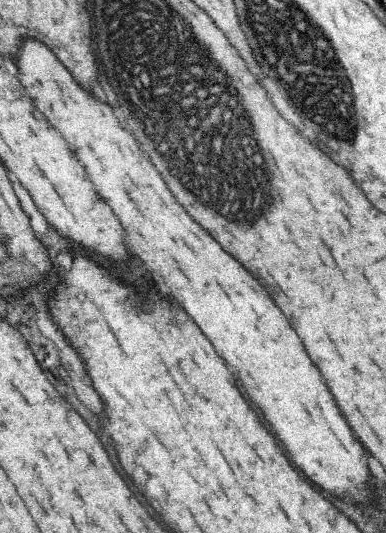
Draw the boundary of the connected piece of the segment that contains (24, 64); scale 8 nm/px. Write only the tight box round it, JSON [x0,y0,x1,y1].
[17,41,369,499]

